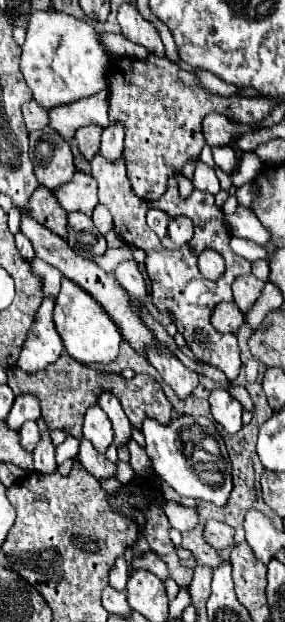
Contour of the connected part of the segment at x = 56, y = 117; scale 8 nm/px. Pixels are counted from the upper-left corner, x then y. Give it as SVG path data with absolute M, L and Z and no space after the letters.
M103 89L101 93L75 101L73 105L57 105L57 109L49 111L49 125L59 131L67 141L73 139L75 131L81 125L97 123L105 127L109 123L109 91Z

